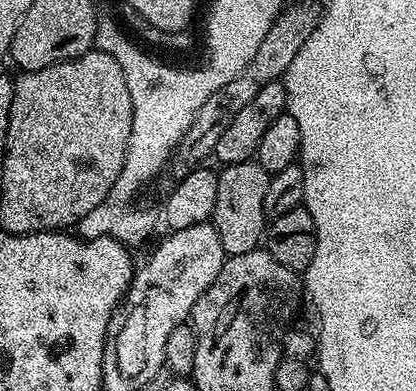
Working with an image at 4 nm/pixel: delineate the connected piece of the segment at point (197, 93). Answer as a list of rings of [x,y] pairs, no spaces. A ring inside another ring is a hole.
[[[105,18],[98,19],[96,47],[111,54],[123,70],[127,82],[127,94],[131,94],[133,107],[133,125],[129,149],[123,162],[123,170],[107,198],[91,214],[87,214],[75,225],[76,231],[84,239],[94,240],[100,236],[112,236],[126,246],[141,244],[153,232],[153,216],[133,205],[133,199],[140,188],[145,188],[161,171],[166,171],[172,161],[177,144],[187,134],[191,122],[199,114],[203,102],[212,92],[220,92],[223,87],[222,77],[212,76],[209,72],[197,68],[194,72],[185,73],[181,68],[172,68],[169,64],[160,64],[149,56],[137,52],[137,48]]]

